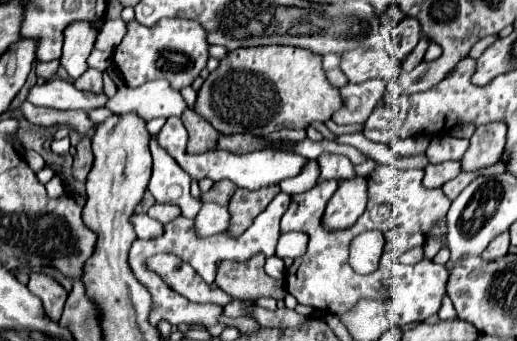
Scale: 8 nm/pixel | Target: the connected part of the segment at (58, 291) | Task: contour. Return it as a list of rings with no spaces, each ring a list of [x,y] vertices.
[[[31,274],[27,288],[31,290],[31,294],[35,294],[35,296],[41,298],[45,316],[49,320],[57,322],[61,318],[63,304],[67,300],[65,288],[61,284],[57,284],[51,276],[45,276],[45,274]]]

